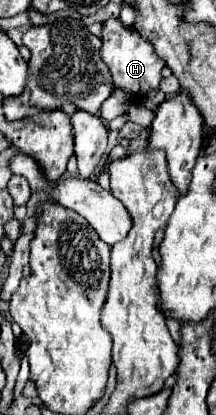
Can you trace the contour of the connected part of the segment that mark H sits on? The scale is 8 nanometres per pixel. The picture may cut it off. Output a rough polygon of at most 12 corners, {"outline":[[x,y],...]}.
{"outline":[[120,18],[102,30],[114,86],[142,98],[158,88],[164,60],[142,38],[122,38]]}

